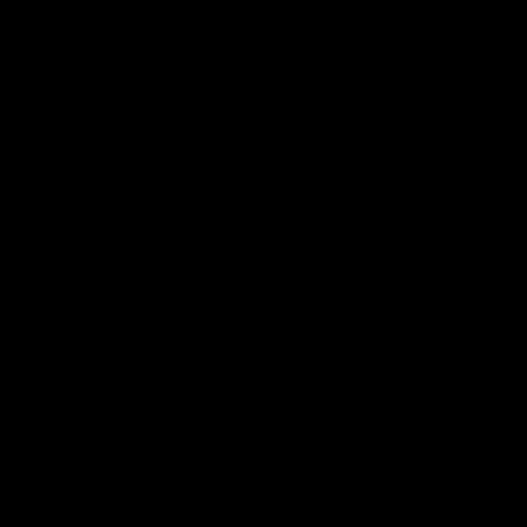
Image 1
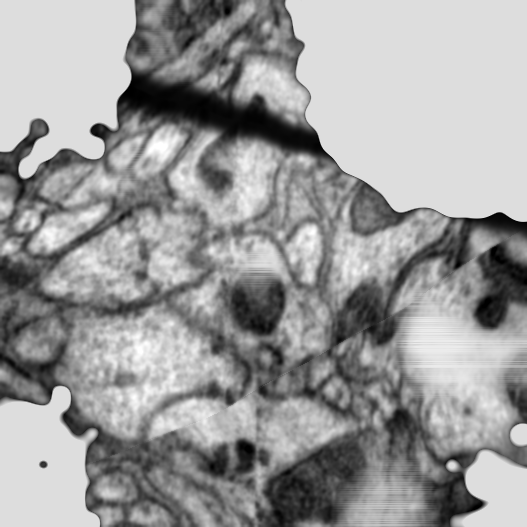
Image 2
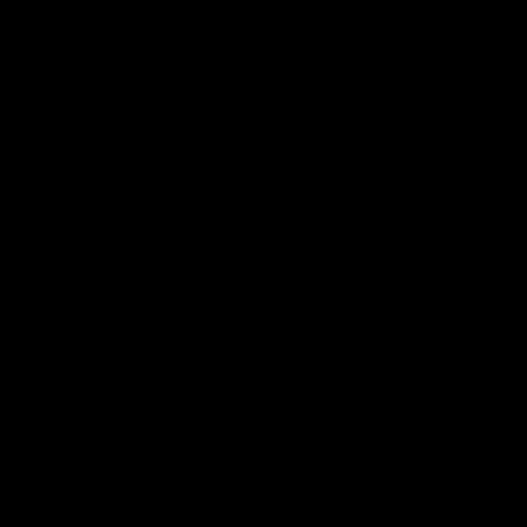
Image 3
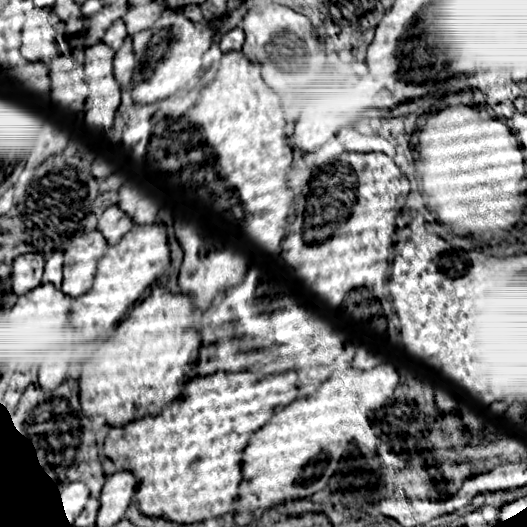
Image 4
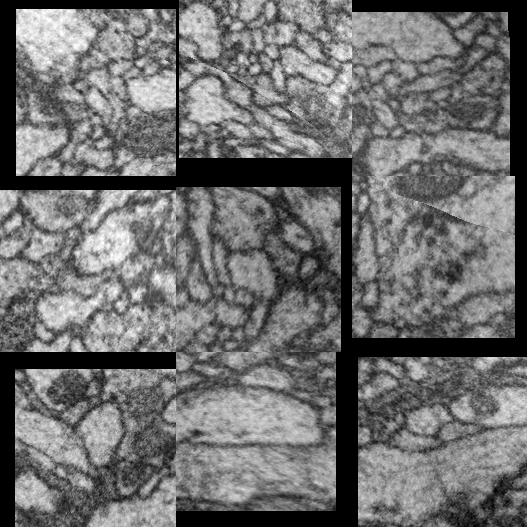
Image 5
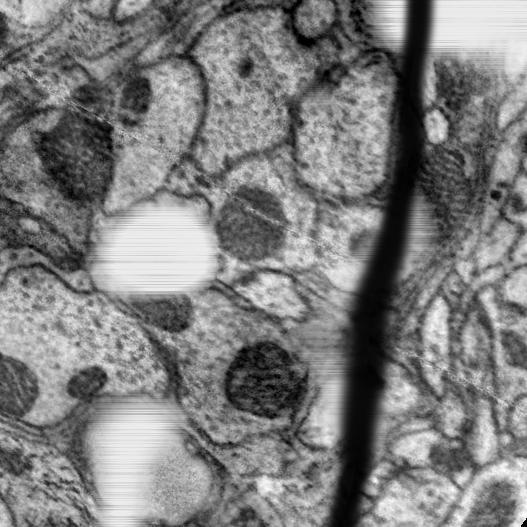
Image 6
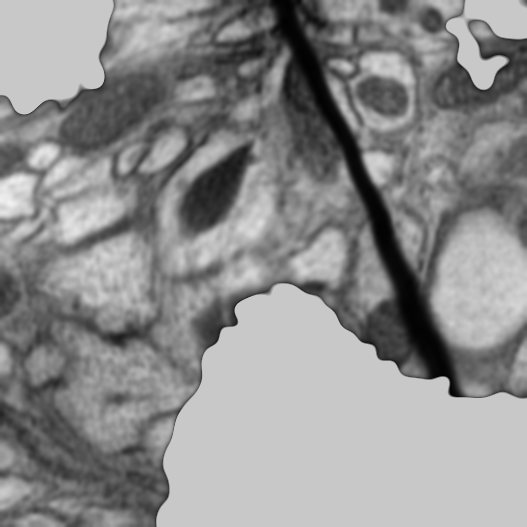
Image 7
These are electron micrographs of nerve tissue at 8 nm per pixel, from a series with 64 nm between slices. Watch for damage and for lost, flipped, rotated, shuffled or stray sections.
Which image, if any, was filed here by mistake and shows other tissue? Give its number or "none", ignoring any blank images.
5

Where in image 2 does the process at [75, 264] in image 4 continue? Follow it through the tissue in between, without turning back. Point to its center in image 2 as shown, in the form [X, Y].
[98, 186]

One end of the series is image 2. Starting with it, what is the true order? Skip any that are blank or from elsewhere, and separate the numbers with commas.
2, 6, 7, 4

